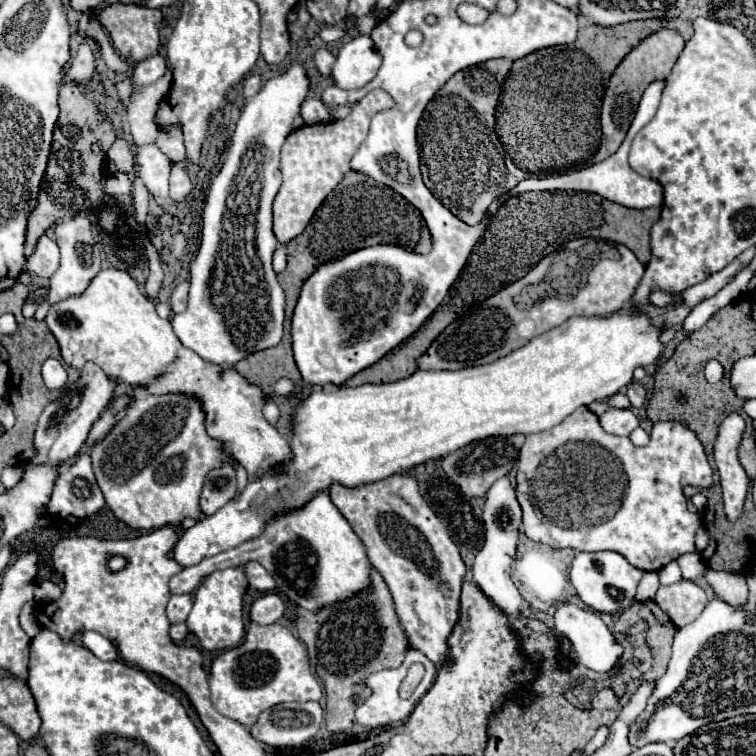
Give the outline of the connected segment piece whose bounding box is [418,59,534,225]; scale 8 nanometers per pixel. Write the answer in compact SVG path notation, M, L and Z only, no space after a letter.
M490 59L458 71L428 103L418 127L424 183L466 225L478 225L494 199L514 189L522 179L534 177L508 159L494 133L494 109L510 67L510 59Z

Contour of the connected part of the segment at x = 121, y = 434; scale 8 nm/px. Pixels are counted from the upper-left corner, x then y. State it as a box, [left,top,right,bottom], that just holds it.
[90,393,228,529]

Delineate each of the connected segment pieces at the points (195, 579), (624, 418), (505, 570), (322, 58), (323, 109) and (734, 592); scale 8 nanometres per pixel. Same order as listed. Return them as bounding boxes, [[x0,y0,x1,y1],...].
[[170,495,370,613],[600,409,638,435],[472,477,524,617],[314,48,335,78],[302,97,332,125],[706,571,748,607]]

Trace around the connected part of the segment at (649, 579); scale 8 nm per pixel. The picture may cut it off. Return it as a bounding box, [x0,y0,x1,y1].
[636,573,658,601]

